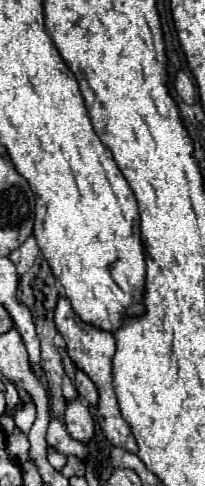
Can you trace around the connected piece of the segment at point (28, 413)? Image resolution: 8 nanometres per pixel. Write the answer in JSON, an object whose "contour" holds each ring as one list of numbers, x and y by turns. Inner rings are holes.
{"contour":[[24,403,22,407,20,407,20,411,18,411,18,415,16,415,16,421,18,421,18,427,22,429,22,433,24,435,28,435,28,431,30,431,30,427,32,427,32,423,34,423,34,419,36,419,36,405,34,403],[24,417,24,425,20,425,20,419]]}

